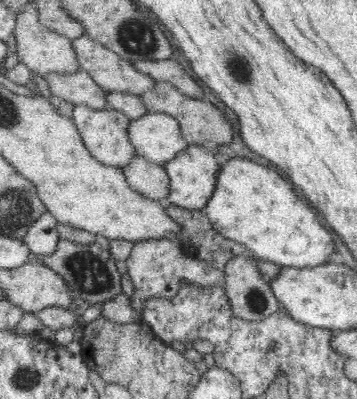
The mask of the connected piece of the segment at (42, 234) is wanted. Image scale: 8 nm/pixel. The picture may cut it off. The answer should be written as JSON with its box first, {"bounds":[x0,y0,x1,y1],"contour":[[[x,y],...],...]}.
{"bounds":[22,212,59,257],"contour":[[[45,212],[27,229],[22,241],[37,257],[53,255],[53,251],[57,249],[57,243],[59,243],[58,225],[57,219]]]}

